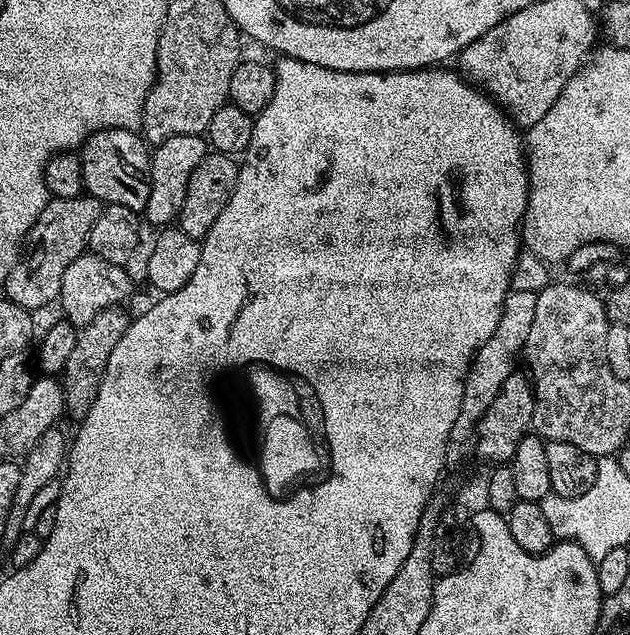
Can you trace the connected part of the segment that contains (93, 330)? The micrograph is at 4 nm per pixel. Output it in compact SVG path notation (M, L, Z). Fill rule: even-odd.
M112 308L101 311L78 331L79 339L77 344L73 344L73 352L69 355L69 360L65 360L61 375L65 414L68 419L71 417L81 420L89 412L89 408L93 408L93 400L97 400L103 373L109 364L109 356L113 356L117 342L121 340L121 336L125 336L129 325L129 314L123 310L125 309Z

